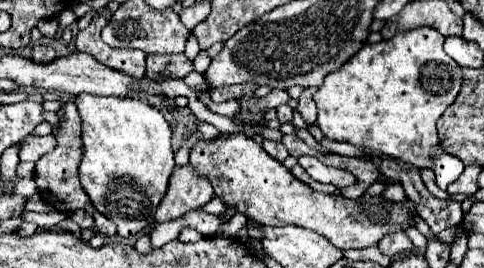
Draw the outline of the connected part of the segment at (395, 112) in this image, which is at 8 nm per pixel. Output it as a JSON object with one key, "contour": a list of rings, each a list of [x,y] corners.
{"contour":[[[418,27],[414,31],[398,33],[388,41],[366,43],[350,63],[344,63],[338,71],[326,75],[322,87],[314,93],[314,101],[318,105],[318,121],[316,125],[322,129],[326,139],[352,143],[356,147],[380,151],[392,159],[410,163],[418,169],[428,167],[436,175],[436,185],[446,189],[454,183],[462,171],[464,163],[449,153],[438,153],[432,159],[432,147],[438,143],[436,121],[442,117],[446,107],[454,103],[460,87],[462,87],[462,71],[454,59],[450,59],[444,49],[444,35],[434,31],[434,27]]]}

